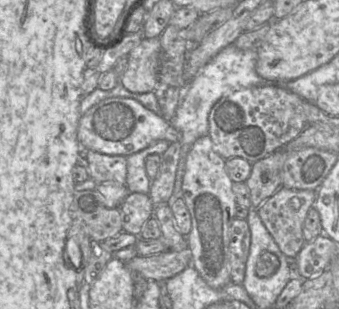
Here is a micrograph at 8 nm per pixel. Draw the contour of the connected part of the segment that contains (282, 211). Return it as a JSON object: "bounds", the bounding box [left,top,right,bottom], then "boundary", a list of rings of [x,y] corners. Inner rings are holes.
{"bounds":[257,187,315,259],"boundary":[[[281,187],[257,208],[263,224],[289,259],[294,259],[305,244],[303,224],[315,199],[315,190]]]}

